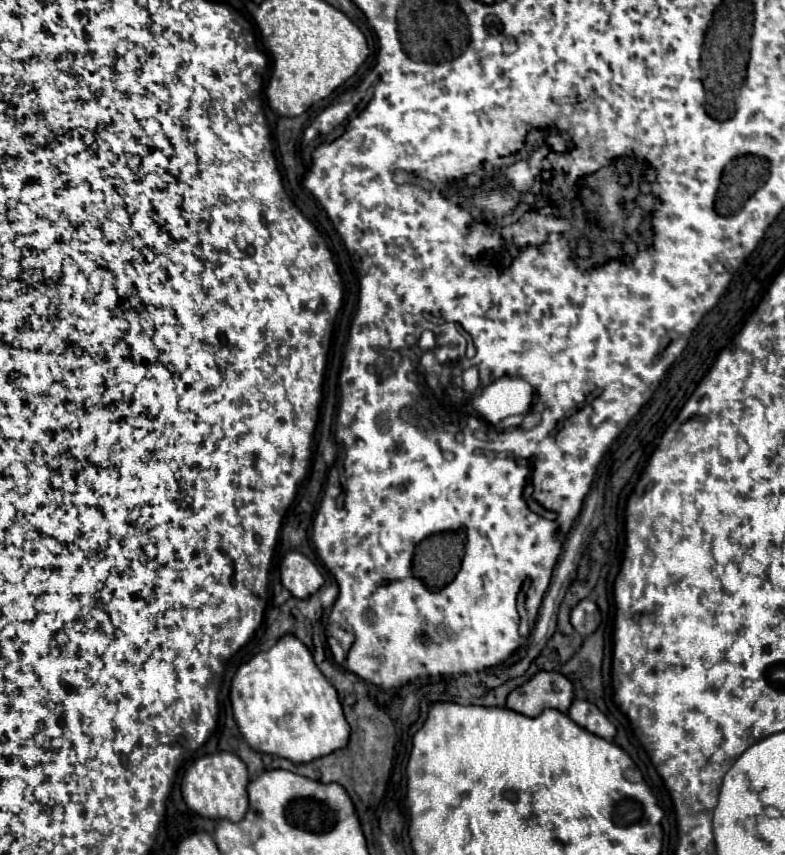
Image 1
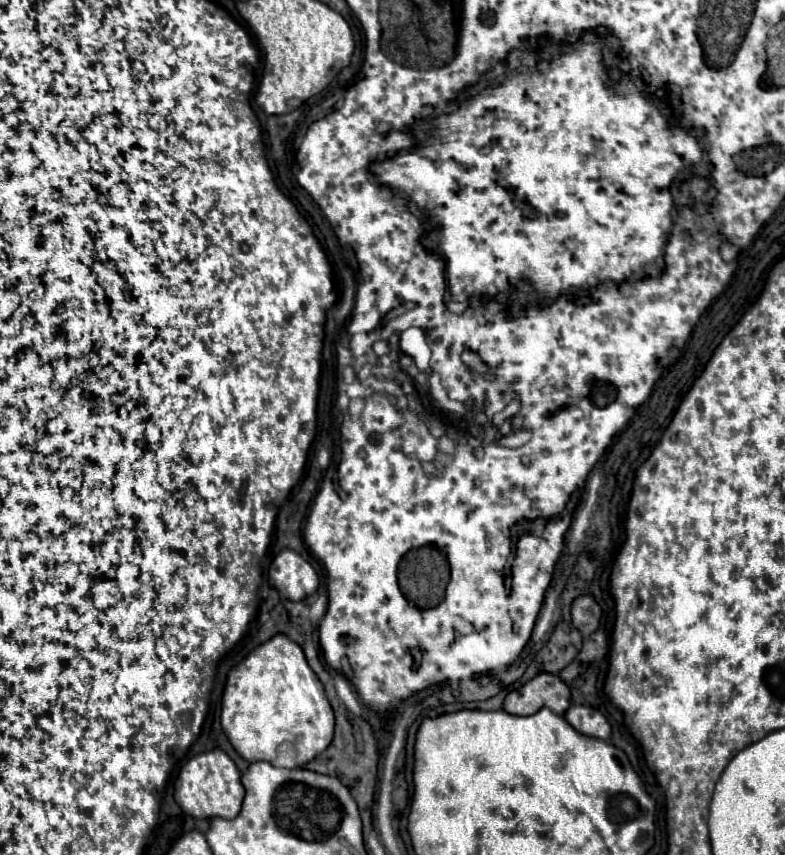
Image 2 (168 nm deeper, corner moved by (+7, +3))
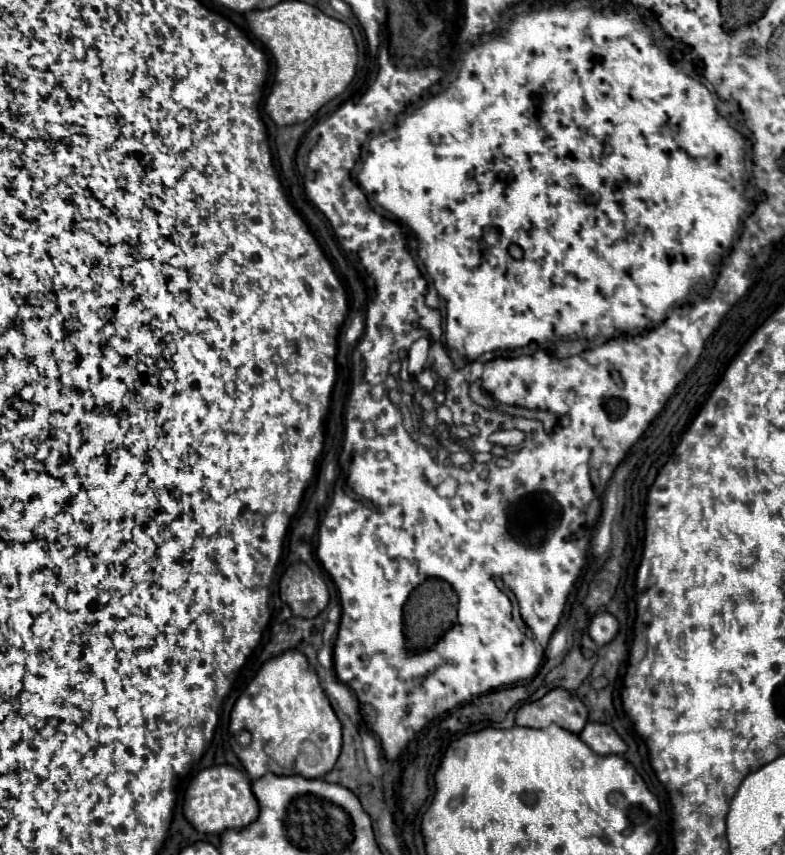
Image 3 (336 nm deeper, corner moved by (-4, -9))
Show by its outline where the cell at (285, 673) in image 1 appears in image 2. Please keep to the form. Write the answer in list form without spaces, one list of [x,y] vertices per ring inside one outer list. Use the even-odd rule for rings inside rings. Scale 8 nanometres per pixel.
[[[275,635],[235,665],[223,691],[221,725],[235,751],[249,763],[269,761],[277,767],[303,767],[333,739],[335,717],[323,683],[307,665],[301,647]]]

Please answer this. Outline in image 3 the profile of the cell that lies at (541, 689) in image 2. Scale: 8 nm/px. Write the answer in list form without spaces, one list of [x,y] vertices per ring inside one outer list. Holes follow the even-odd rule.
[[[552,689],[540,701],[526,703],[516,713],[516,725],[542,729],[552,723],[558,727],[580,733],[588,721],[588,709],[584,703],[566,689]]]

